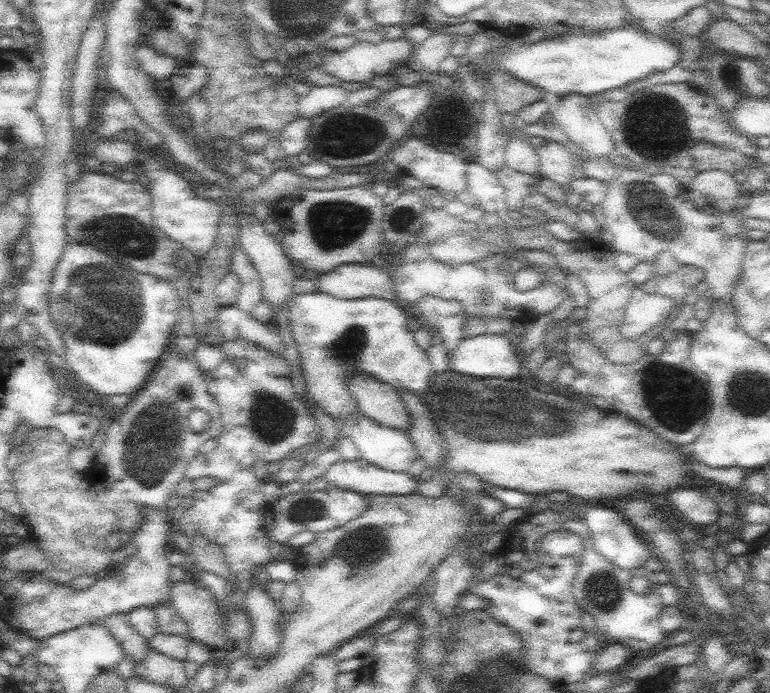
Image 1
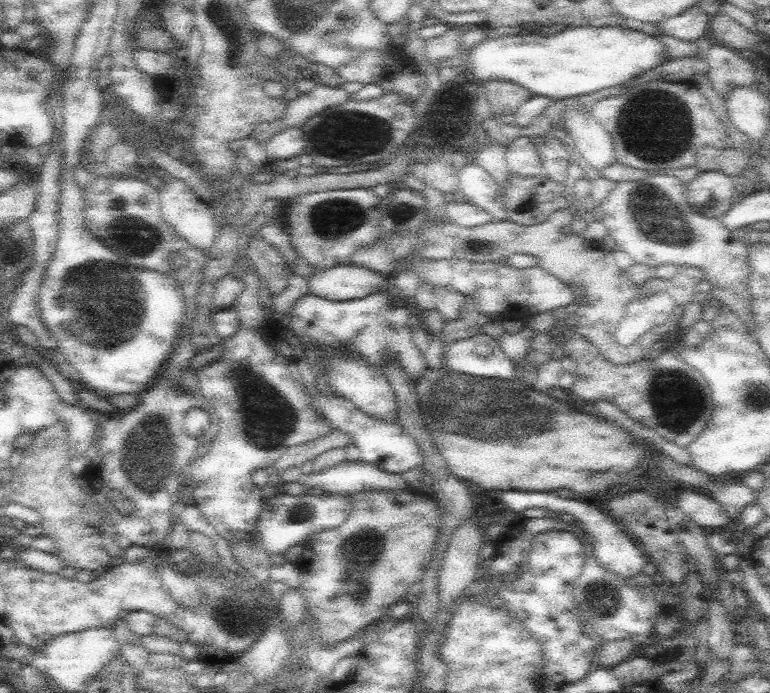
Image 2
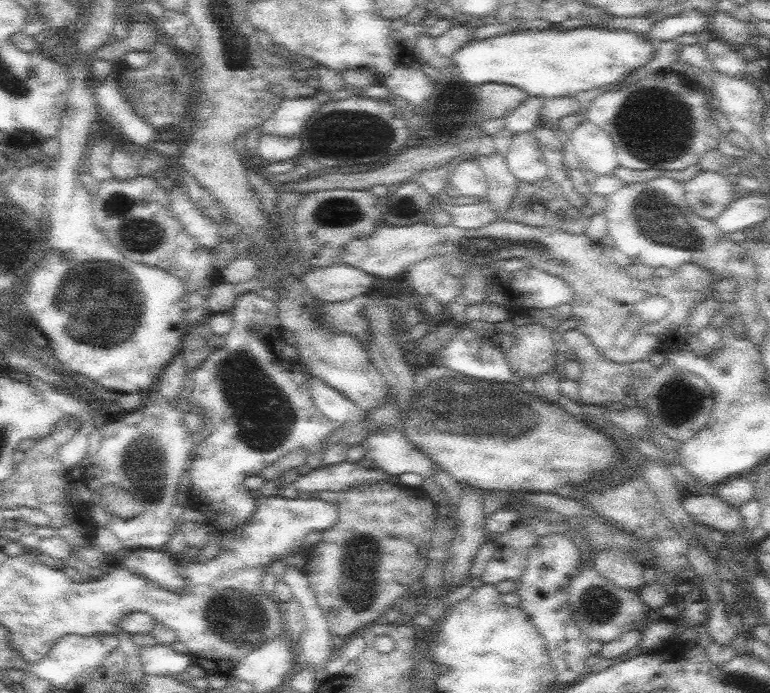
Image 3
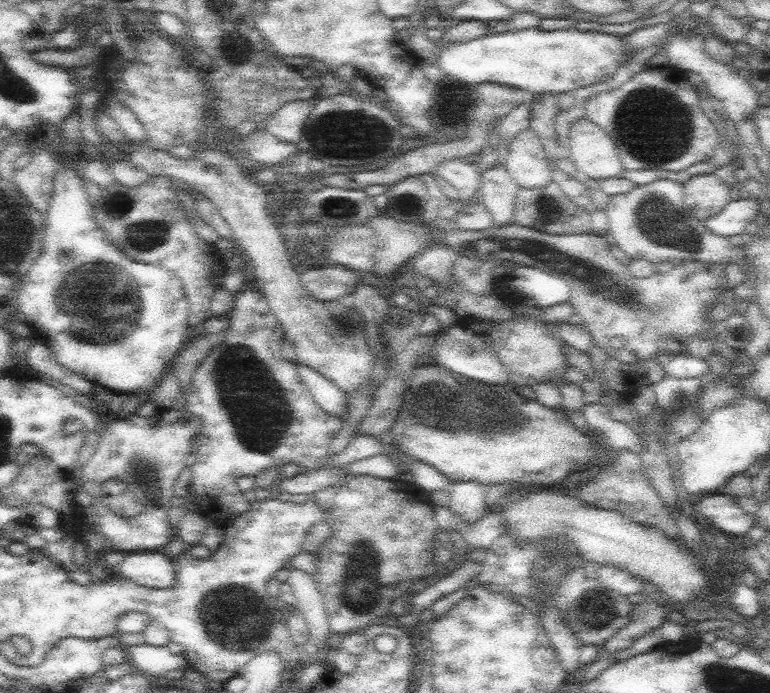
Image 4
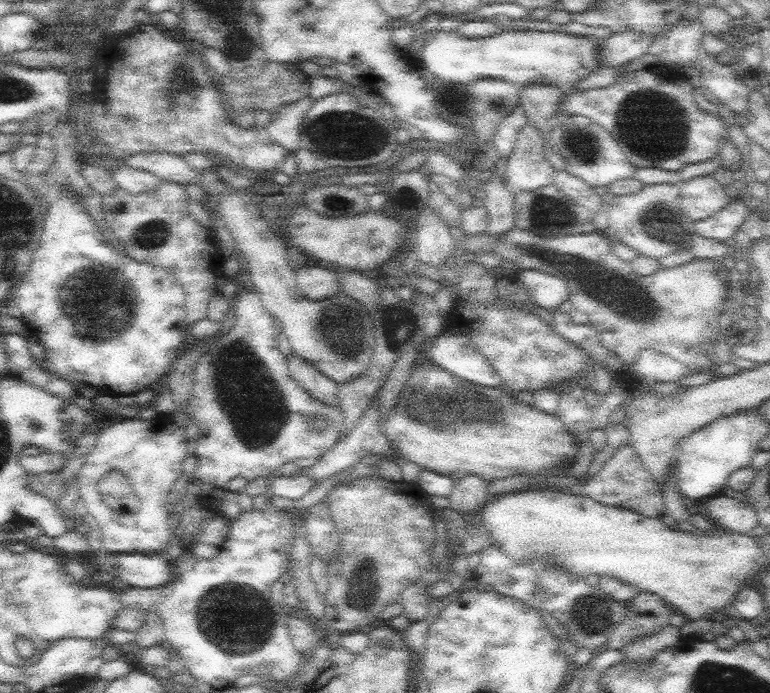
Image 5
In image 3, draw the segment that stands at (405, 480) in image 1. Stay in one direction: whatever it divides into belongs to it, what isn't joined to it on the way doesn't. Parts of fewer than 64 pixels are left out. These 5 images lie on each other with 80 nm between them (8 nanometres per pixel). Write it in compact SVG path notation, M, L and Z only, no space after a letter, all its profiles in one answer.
M344 461L336 465L320 466L311 472L300 475L291 486L300 492L309 492L317 495L326 490L340 494L359 484L372 484L373 482L389 482L400 484L398 475L392 476L385 470L366 468L358 462Z

